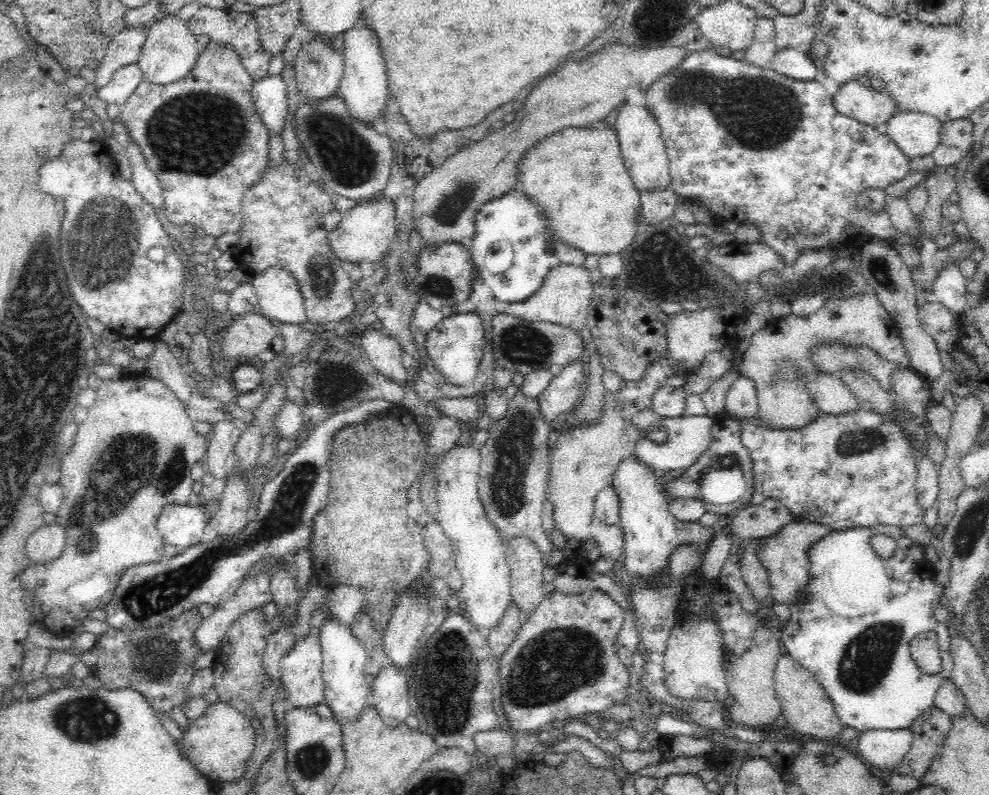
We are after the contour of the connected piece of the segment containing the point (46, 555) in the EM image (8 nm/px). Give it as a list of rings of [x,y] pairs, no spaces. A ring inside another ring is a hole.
[[[57,523],[38,528],[26,542],[26,552],[32,562],[46,562],[58,558],[65,547],[66,533]]]

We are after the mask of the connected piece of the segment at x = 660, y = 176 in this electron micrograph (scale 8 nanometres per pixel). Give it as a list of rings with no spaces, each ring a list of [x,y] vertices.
[[[624,103],[616,117],[615,131],[620,143],[624,164],[638,192],[644,190],[664,190],[669,188],[669,158],[661,139],[661,130],[656,119],[648,113],[648,108]]]

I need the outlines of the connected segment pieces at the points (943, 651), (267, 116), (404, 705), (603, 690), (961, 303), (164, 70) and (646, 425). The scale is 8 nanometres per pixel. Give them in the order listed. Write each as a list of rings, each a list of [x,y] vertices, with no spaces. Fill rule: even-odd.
[[[879,525],[872,526],[871,528],[854,528],[851,530],[832,531],[830,534],[824,536],[822,540],[818,540],[816,544],[813,544],[809,549],[810,559],[810,572],[809,582],[805,592],[807,598],[798,602],[798,604],[790,604],[790,620],[786,622],[784,626],[778,629],[780,640],[784,643],[784,646],[788,649],[788,654],[798,662],[802,667],[807,668],[813,674],[813,678],[818,681],[826,691],[826,694],[830,697],[833,704],[836,716],[840,719],[840,722],[844,727],[855,728],[858,733],[866,732],[866,730],[899,730],[910,729],[912,722],[916,720],[924,711],[932,708],[934,704],[934,696],[942,684],[942,680],[951,678],[951,672],[953,668],[953,660],[950,656],[950,633],[945,622],[938,622],[934,618],[934,610],[941,602],[941,595],[945,592],[944,587],[939,587],[936,580],[930,576],[931,564],[925,559],[925,546],[914,542],[911,538],[908,538],[902,529],[898,529],[892,526]],[[876,534],[886,534],[896,540],[896,550],[892,557],[887,559],[881,559],[872,549],[870,540]],[[932,631],[936,633],[937,643],[940,649],[940,658],[942,670],[938,674],[924,674],[920,667],[915,663],[910,652],[910,641],[918,636],[920,633]]]
[[[268,74],[254,81],[251,97],[269,136],[280,136],[289,114],[286,83],[281,75]]]
[[[386,661],[375,675],[372,696],[373,707],[383,723],[390,728],[397,728],[406,722],[412,713],[406,670],[396,668],[391,661]]]
[[[588,590],[588,592],[577,594],[563,594],[558,591],[554,591],[552,594],[545,593],[542,602],[532,612],[531,616],[526,621],[523,621],[516,638],[504,651],[499,661],[497,681],[501,683],[500,702],[506,713],[508,724],[511,726],[511,732],[516,733],[516,735],[538,733],[541,726],[561,725],[568,720],[590,712],[603,713],[607,708],[614,705],[624,704],[634,706],[631,697],[626,691],[626,688],[633,684],[633,682],[628,681],[628,669],[624,663],[620,662],[620,657],[616,655],[616,636],[618,636],[618,632],[622,628],[622,622],[624,622],[624,610],[622,610],[622,607],[616,605],[616,602],[613,602],[612,598],[609,598],[608,594],[605,594],[602,590]]]
[[[946,264],[933,284],[932,298],[940,301],[955,316],[960,317],[967,305],[967,278],[960,272],[959,265]]]
[[[176,14],[161,16],[149,23],[147,27],[148,38],[142,46],[142,52],[140,52],[137,61],[143,72],[144,80],[163,85],[184,78],[192,70],[200,54],[197,46],[197,36],[191,34],[188,25]]]
[[[644,409],[633,417],[633,423],[638,429],[644,431],[652,427],[664,427],[666,429],[667,436],[664,445],[656,444],[647,438],[640,438],[635,445],[634,456],[636,456],[638,462],[646,465],[646,467],[653,471],[686,470],[692,464],[695,464],[703,452],[711,446],[713,417],[709,417],[708,415],[682,415],[676,418],[664,418],[657,415],[652,409]]]

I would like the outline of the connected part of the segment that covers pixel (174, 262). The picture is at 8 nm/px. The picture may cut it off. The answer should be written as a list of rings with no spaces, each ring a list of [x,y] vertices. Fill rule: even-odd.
[[[80,136],[75,137],[71,141],[65,142],[62,152],[53,159],[48,159],[38,171],[38,190],[44,192],[44,194],[50,194],[54,198],[60,198],[64,200],[66,204],[66,214],[64,214],[64,220],[62,220],[62,230],[60,230],[60,256],[62,256],[62,266],[64,266],[64,272],[66,272],[66,280],[68,280],[68,286],[70,286],[70,292],[74,296],[74,300],[78,302],[78,306],[82,308],[82,314],[86,318],[94,318],[94,320],[100,320],[106,328],[112,330],[116,334],[122,337],[133,338],[135,341],[141,341],[144,339],[155,339],[163,332],[164,328],[170,324],[175,315],[180,311],[182,306],[182,293],[184,292],[184,266],[179,259],[179,255],[173,250],[169,235],[165,233],[162,228],[162,223],[158,219],[158,215],[154,209],[149,205],[143,196],[135,189],[135,186],[131,181],[125,180],[119,173],[117,164],[113,155],[108,149],[106,141],[83,141]],[[154,246],[163,246],[166,251],[166,257],[162,262],[152,261],[148,256],[148,251]]]

